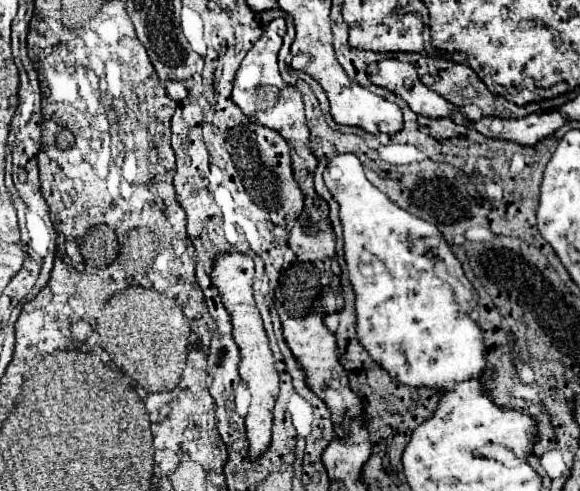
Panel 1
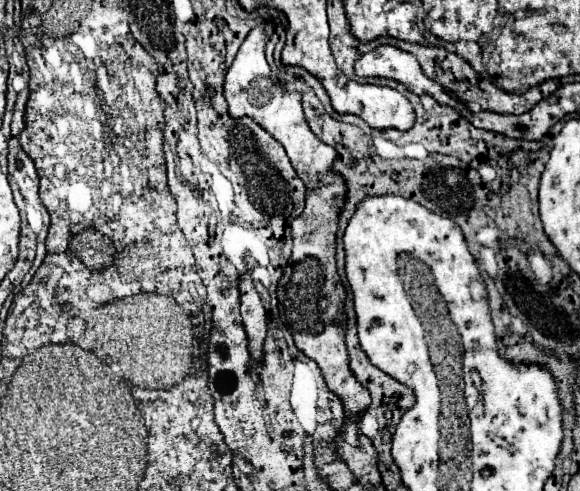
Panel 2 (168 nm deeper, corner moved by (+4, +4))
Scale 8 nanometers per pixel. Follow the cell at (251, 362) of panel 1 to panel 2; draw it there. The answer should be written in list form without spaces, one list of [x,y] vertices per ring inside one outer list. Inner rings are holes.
[[[250,272],[242,274],[242,278],[240,278],[240,302],[242,302],[240,310],[242,310],[244,328],[246,328],[246,334],[250,340],[252,358],[262,360],[262,342],[266,338],[266,310],[252,284]]]

